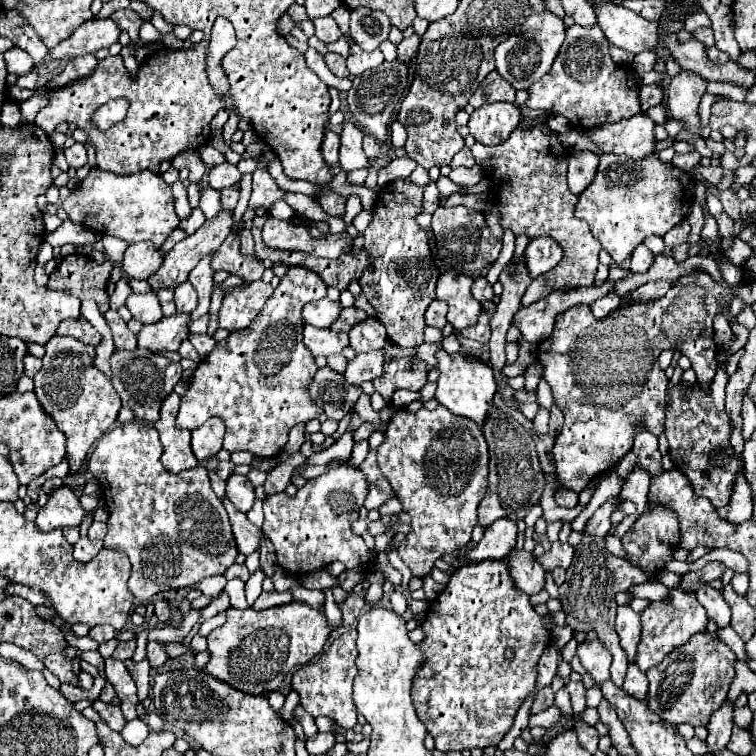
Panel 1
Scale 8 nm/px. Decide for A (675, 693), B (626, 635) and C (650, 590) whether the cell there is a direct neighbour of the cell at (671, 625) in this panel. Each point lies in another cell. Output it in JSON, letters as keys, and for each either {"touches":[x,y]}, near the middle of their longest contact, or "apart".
{"A":{"touches":[675,648]},"B":{"touches":[639,638]},"C":{"touches":[663,601]}}

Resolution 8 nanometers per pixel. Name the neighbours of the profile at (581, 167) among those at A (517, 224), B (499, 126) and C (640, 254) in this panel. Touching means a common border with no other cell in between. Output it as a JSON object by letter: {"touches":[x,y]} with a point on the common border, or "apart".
{"A":{"touches":[567,178]},"B":"apart","C":"apart"}

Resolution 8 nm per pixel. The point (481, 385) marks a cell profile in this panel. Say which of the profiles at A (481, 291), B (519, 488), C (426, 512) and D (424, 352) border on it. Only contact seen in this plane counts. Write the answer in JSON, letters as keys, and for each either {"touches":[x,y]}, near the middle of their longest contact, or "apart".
{"A":"apart","B":{"touches":[488,416]},"C":{"touches":[460,415]},"D":{"touches":[436,357]}}

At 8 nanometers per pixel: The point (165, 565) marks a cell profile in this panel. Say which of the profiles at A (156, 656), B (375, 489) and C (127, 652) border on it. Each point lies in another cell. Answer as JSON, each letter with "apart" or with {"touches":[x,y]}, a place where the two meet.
{"A":"apart","B":"apart","C":"apart"}

